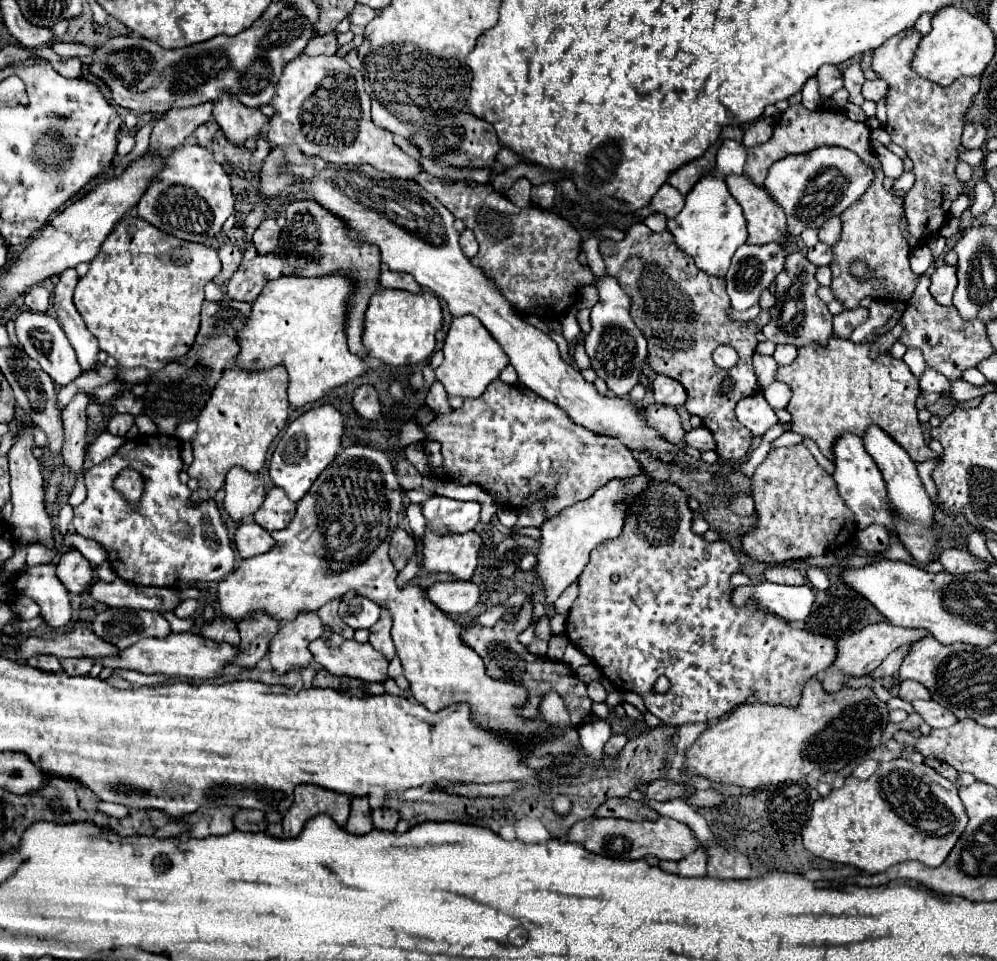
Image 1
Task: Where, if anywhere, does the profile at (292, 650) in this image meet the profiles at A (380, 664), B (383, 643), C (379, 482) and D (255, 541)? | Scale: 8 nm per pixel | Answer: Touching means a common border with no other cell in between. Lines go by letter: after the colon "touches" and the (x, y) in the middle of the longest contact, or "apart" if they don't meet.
A: touches (310, 644)
B: apart
C: touches (298, 615)
D: apart

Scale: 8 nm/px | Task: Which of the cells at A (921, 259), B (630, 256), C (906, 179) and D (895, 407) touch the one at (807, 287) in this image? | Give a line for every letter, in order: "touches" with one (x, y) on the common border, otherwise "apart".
A: apart
B: touches (768, 320)
C: apart
D: touches (817, 344)

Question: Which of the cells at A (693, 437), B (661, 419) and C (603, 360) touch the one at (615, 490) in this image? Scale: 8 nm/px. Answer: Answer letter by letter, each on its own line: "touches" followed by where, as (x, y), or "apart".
A: apart
B: apart
C: apart

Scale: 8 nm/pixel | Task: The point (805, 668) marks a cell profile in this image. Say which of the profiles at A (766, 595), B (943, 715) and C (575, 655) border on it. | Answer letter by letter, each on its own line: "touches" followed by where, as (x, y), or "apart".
A: touches (762, 607)
B: apart
C: touches (581, 651)

